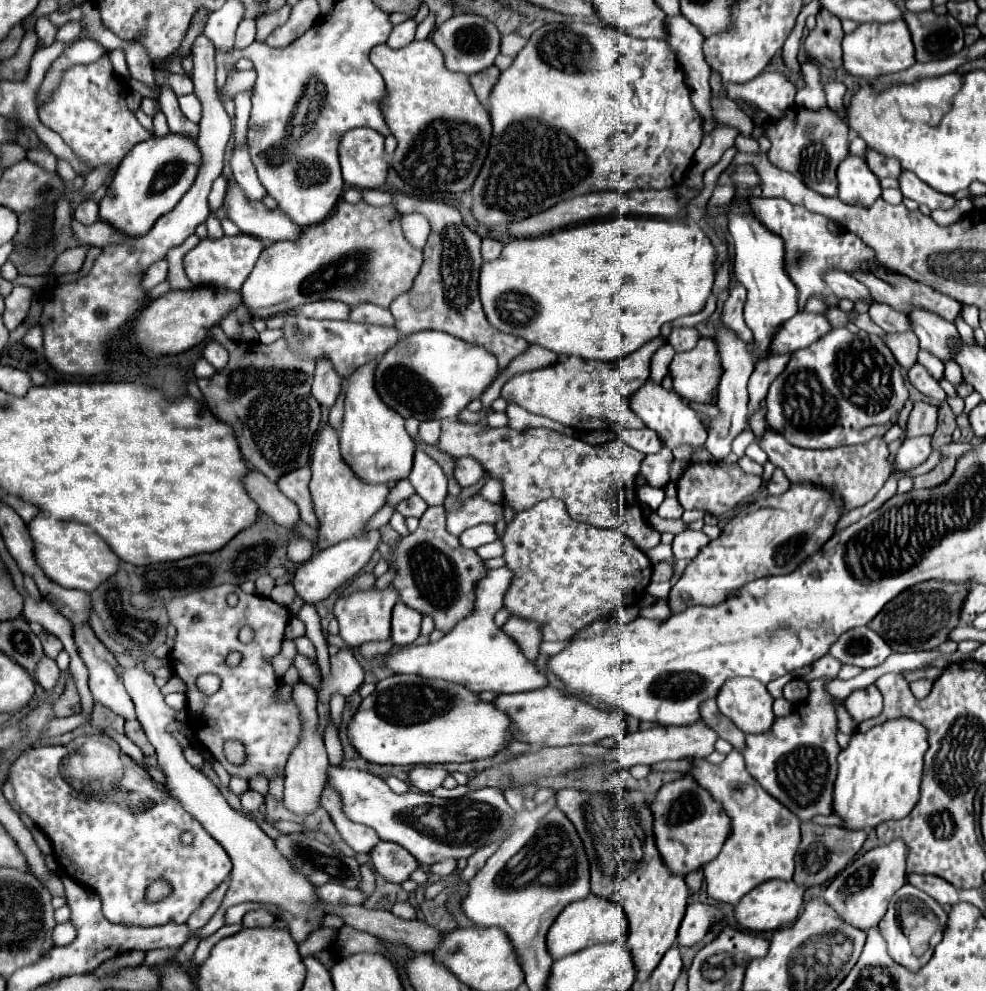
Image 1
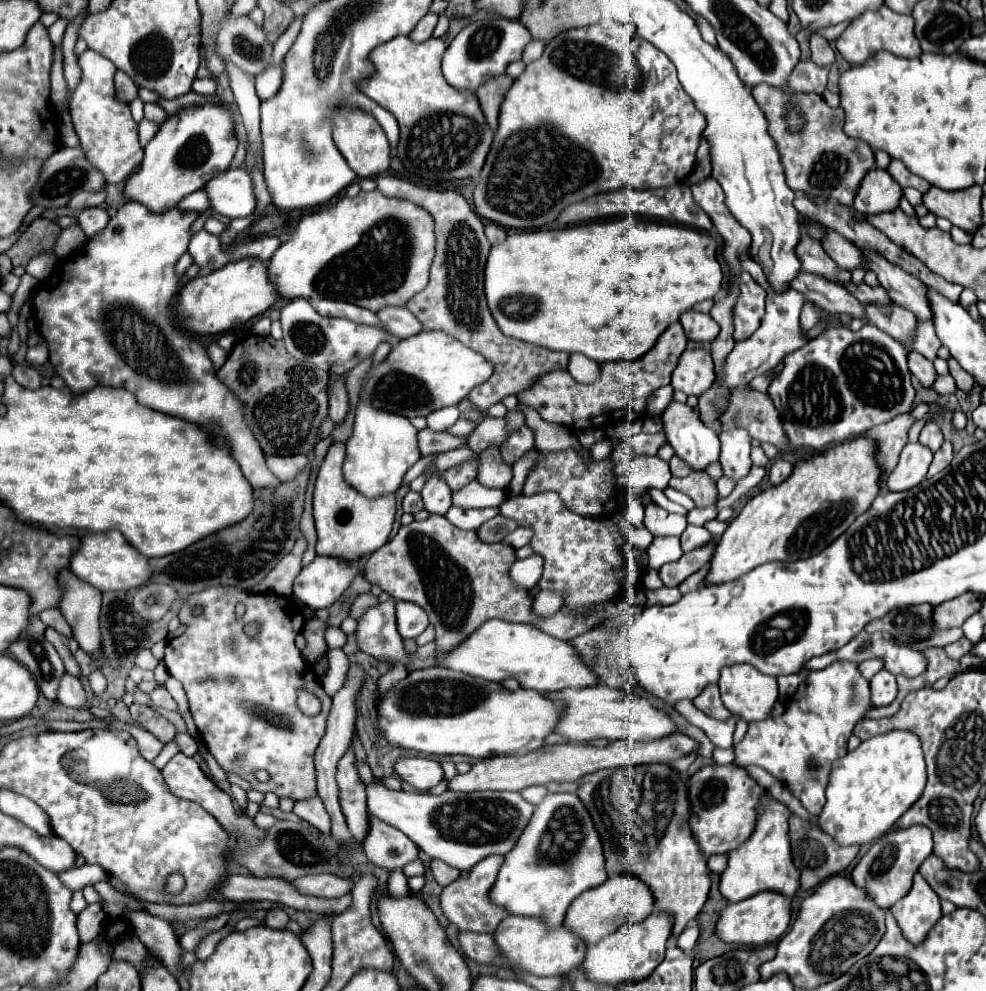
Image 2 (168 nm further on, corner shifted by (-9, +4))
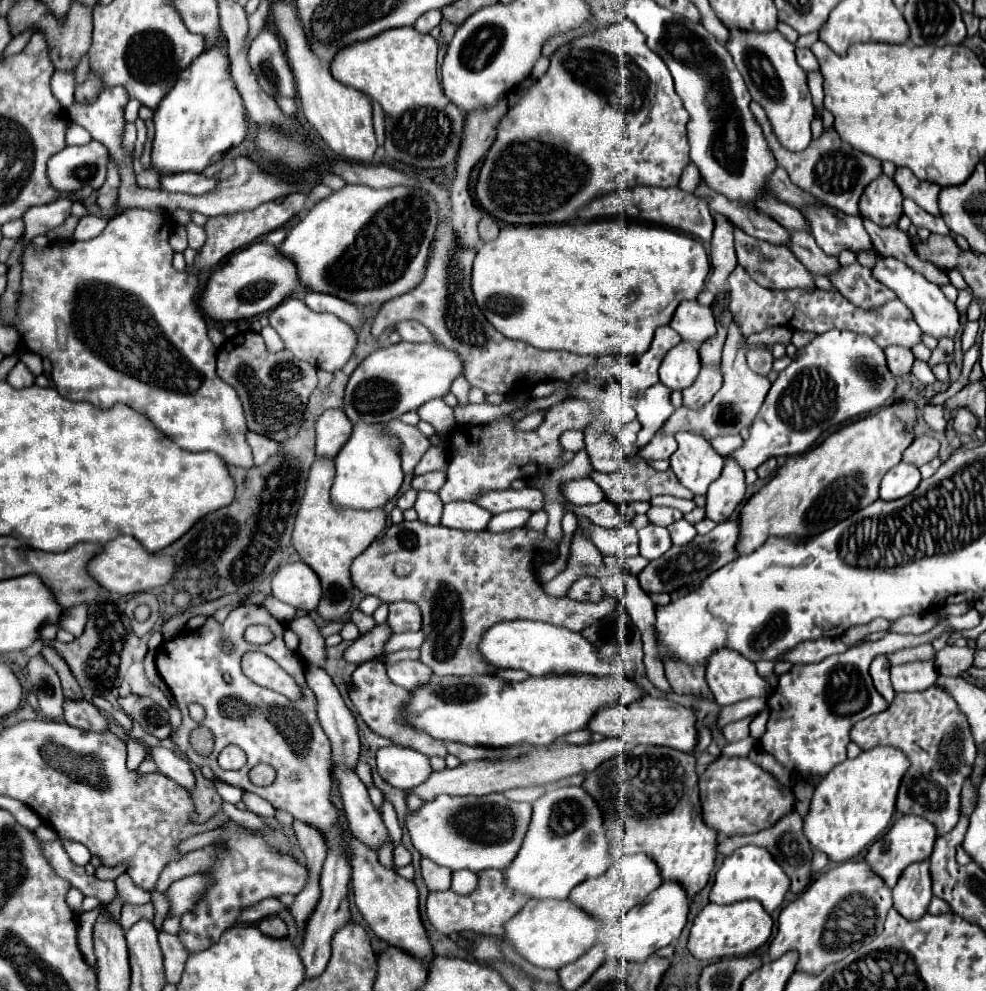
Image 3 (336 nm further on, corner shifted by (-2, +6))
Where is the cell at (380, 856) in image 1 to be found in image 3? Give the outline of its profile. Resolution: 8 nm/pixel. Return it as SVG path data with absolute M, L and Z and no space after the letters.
M342 763L334 765L334 775L336 775L336 783L340 785L340 797L352 833L376 851L378 845L390 841L390 837L382 823L380 813L374 809L368 797L366 785L360 781L354 767Z

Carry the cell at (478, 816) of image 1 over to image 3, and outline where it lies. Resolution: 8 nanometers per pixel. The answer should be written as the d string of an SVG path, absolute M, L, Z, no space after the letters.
M502 793L484 797L448 797L440 795L434 801L424 803L418 811L406 817L406 829L414 847L422 857L432 859L436 865L456 869L468 869L474 873L486 869L504 871L516 857L528 831L532 817L530 803L508 801Z

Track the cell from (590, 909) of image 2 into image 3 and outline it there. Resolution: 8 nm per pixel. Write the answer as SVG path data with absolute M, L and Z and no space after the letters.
M634 853L634 855L622 855L612 867L606 869L606 873L602 873L596 879L588 879L580 885L576 885L570 893L570 901L574 901L576 905L580 905L584 911L588 911L590 915L594 915L600 921L606 923L616 923L620 919L620 915L624 915L626 911L630 911L632 907L636 907L646 895L650 895L658 885L662 883L658 865L644 853Z

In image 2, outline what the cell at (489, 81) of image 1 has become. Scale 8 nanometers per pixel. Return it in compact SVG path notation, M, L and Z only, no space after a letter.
M505 73L505 75L499 75L499 79L489 79L477 91L477 99L481 103L481 109L485 113L487 123L491 125L491 129L497 129L499 107L501 107L501 101L503 101L507 89L511 87L511 83L513 83L513 79Z

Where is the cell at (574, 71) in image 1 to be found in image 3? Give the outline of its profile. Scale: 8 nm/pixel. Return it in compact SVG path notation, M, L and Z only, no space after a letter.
M634 23L612 25L612 27L604 29L602 33L598 33L598 41L596 41L596 33L578 37L570 45L560 47L552 55L548 73L544 77L540 77L538 83L524 95L524 99L520 99L516 103L516 107L510 109L508 115L502 119L502 123L498 127L498 137L496 137L492 149L488 151L488 155L482 163L482 169L480 169L478 183L476 183L476 197L478 197L484 211L488 211L492 217L496 217L504 223L544 225L544 223L566 223L566 221L574 219L576 211L580 207L588 205L588 201L592 201L596 197L604 197L608 193L614 193L616 189L632 189L636 185L652 185L652 187L678 185L678 179L680 179L684 167L690 163L690 157L688 157L690 145L688 145L688 137L686 137L688 119L690 117L684 111L682 101L674 91L672 75L668 73L668 67L664 65L664 61L660 61L660 57L656 53L652 53L652 49L646 47L644 35L638 31L638 27Z

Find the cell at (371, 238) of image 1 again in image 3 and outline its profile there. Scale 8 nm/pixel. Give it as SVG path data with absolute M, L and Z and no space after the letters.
M344 185L330 197L318 201L304 219L290 229L280 251L296 261L300 281L318 293L342 297L356 305L384 303L392 297L408 293L424 279L428 247L438 225L436 199L424 189L398 185L388 189L372 189L366 185Z

